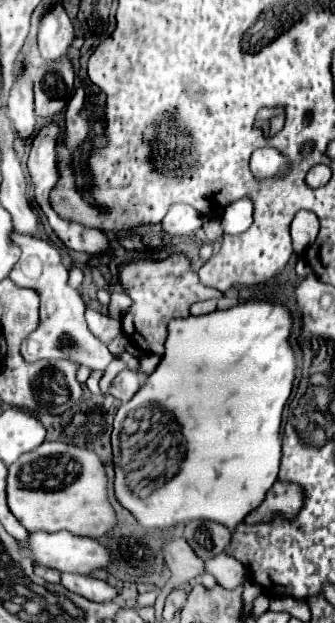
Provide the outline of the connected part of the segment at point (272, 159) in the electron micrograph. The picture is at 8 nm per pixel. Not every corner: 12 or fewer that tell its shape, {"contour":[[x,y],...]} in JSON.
{"contour":[[278,149],[252,153],[250,171],[258,181],[284,177],[290,161]]}

